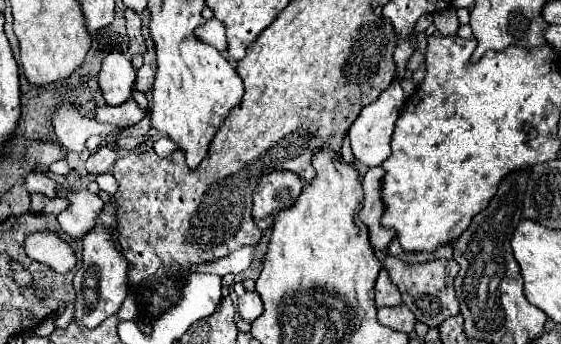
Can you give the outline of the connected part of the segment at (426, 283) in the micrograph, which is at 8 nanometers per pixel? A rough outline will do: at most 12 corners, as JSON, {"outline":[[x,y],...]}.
{"outline":[[456,261],[384,267],[402,303],[428,327],[458,313]]}

